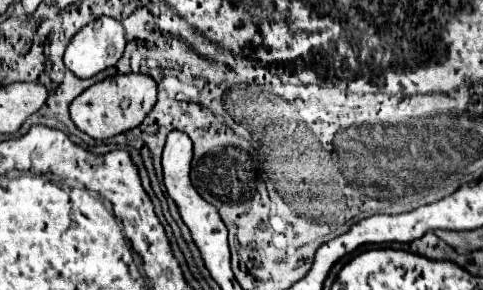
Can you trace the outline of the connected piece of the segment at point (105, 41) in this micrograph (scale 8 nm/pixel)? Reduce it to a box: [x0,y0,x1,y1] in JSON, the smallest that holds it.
[64,17,126,79]

